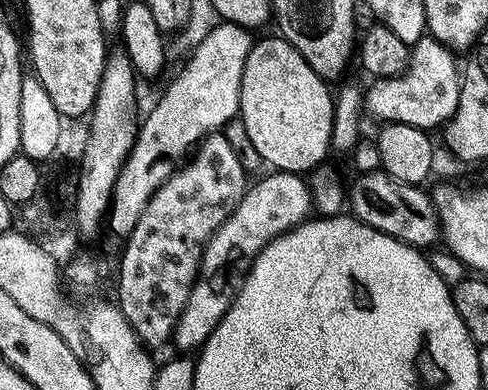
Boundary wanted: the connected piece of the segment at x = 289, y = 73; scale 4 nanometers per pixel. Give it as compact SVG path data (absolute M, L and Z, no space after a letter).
M262 39L251 46L244 61L238 110L248 141L271 168L309 173L323 162L330 148L335 96L322 79L300 57L287 39Z

